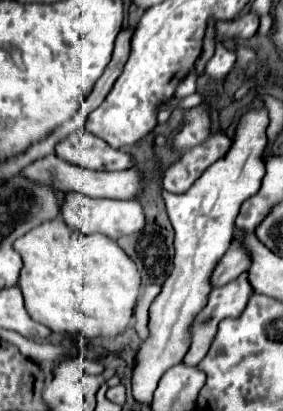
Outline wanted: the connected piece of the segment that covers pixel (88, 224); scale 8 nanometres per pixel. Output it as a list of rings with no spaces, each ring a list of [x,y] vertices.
[[[68,192],[62,204],[62,218],[70,228],[76,228],[82,234],[104,234],[112,240],[118,240],[122,236],[138,234],[142,232],[146,218],[144,208],[138,202],[126,202],[126,200],[94,200],[76,192]]]

